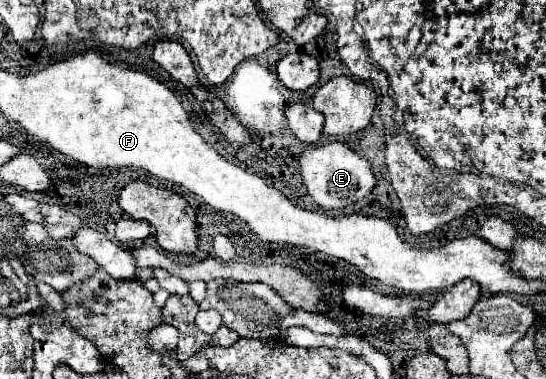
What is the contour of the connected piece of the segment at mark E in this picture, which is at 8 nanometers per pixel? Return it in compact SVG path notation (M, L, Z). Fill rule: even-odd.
M331 141L323 147L315 147L315 149L307 149L301 155L301 185L295 187L295 193L287 193L287 197L309 211L339 211L345 209L349 205L353 205L355 201L363 199L365 195L369 195L375 185L377 179L371 171L371 165L365 157L361 157L355 149L351 149L349 145L341 143L341 141ZM311 151L315 151L315 157L311 155Z

